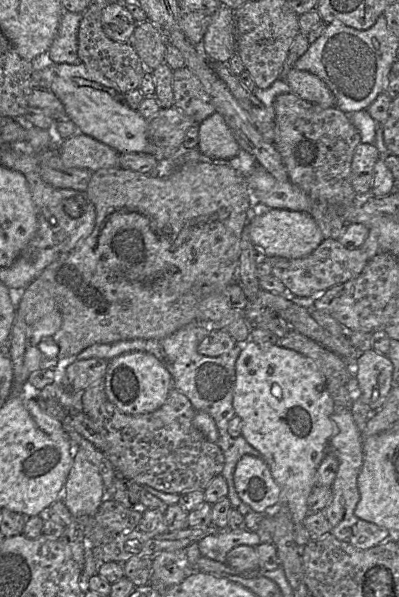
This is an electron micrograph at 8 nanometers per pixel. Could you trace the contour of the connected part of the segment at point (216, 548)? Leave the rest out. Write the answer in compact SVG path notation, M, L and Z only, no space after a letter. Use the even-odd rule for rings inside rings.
M224 529L215 535L210 535L200 540L199 550L202 556L225 563L228 552L233 548L241 545L256 547L260 544L262 544L262 541L257 532Z

